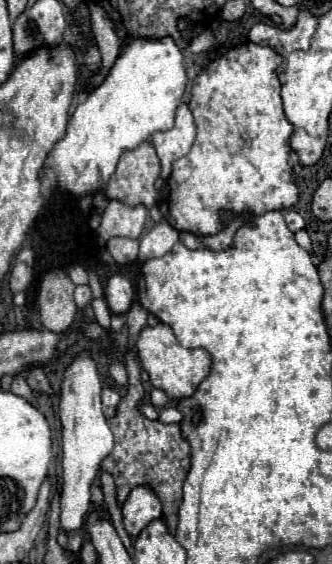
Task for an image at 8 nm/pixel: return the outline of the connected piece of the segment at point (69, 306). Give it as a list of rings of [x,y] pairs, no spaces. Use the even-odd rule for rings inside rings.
[[[51,270],[43,276],[39,286],[39,310],[41,324],[53,332],[65,332],[77,316],[73,302],[75,284],[63,270]]]

